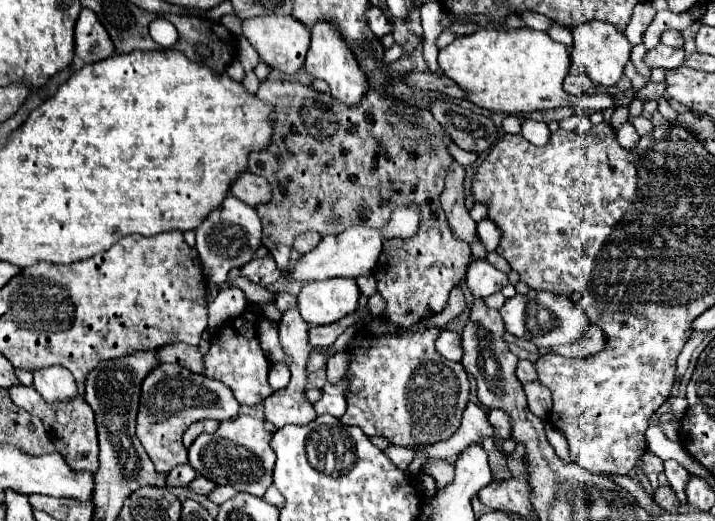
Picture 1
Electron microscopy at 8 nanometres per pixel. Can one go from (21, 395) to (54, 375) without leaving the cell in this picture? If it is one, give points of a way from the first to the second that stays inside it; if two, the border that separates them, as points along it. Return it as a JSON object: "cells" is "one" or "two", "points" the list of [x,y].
{"cells":"two","points":[[33,386],[50,403],[72,401],[78,395]]}

